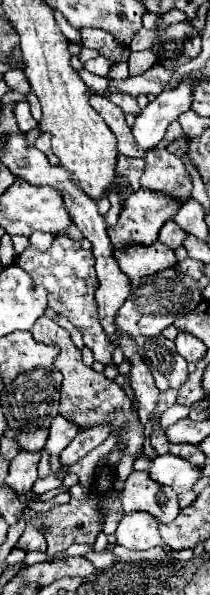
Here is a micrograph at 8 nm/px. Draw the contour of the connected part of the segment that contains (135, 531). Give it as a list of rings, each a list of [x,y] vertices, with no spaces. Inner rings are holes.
[[[130,512],[122,518],[116,530],[118,544],[128,550],[150,550],[154,546],[162,546],[162,538],[158,534],[158,520],[146,512]]]

